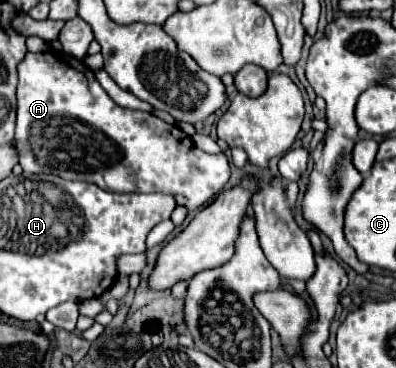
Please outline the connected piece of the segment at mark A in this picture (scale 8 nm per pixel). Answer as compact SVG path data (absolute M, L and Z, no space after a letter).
M28 52L26 58L18 64L18 76L20 76L20 82L18 82L18 122L16 122L16 148L20 152L20 166L24 168L24 172L30 172L30 174L56 174L64 180L84 180L84 182L94 182L98 184L100 188L106 190L106 184L104 184L104 170L108 166L114 166L114 164L124 164L126 168L130 168L134 172L134 178L130 178L130 182L134 182L134 192L162 192L162 194L170 194L174 196L176 204L178 206L184 206L188 208L188 212L192 210L198 210L202 208L210 196L214 196L216 192L220 192L224 188L224 184L228 182L230 178L231 170L229 166L229 161L224 154L206 154L206 152L200 152L192 140L178 128L178 126L170 126L166 122L162 122L160 118L156 118L154 114L146 114L146 112L138 112L138 110L128 110L128 108L122 108L118 106L108 94L106 90L98 84L94 72L84 66L82 60L74 58L74 56L68 56L64 52L42 52L42 54L32 54Z

